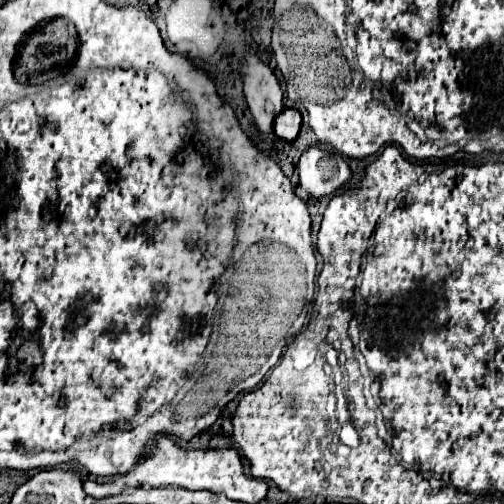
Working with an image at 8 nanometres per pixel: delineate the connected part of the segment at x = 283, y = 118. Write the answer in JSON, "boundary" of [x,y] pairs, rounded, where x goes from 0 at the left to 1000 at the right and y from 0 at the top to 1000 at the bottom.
{"boundary":[[[565,216],[558,228],[550,228],[542,244],[542,260],[562,280],[585,280],[597,260],[597,224],[589,216]]]}

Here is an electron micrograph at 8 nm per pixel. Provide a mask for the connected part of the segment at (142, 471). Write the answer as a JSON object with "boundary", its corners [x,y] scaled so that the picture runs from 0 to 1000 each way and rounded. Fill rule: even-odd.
{"boundary":[[[335,871],[312,875],[304,895],[272,919],[252,942],[216,954],[216,958],[192,958],[192,954],[169,954],[165,970],[173,982],[185,990],[204,990],[232,982],[256,966],[276,966],[284,958],[300,954],[300,962],[319,966],[319,962],[351,962],[367,970],[415,970],[450,982],[454,990],[466,994],[486,994],[486,998],[514,998],[530,986],[530,958],[522,950],[506,950],[486,938],[486,927],[478,923],[474,899],[466,891],[387,891],[387,895],[363,895]]]}

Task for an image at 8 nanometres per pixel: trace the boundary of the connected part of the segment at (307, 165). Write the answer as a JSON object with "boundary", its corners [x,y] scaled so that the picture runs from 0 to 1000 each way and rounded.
{"boundary":[[[633,292],[609,296],[589,335],[597,371],[621,391],[645,391],[673,379],[700,347],[673,304],[649,304]]]}

